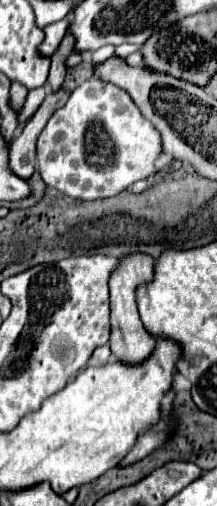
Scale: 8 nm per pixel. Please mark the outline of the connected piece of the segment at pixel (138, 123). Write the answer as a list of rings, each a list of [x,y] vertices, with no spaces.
[[[89,78],[71,92],[67,106],[49,118],[37,139],[36,153],[39,174],[47,186],[71,198],[97,200],[117,196],[137,180],[157,174],[155,162],[163,154],[163,142],[125,90]]]

